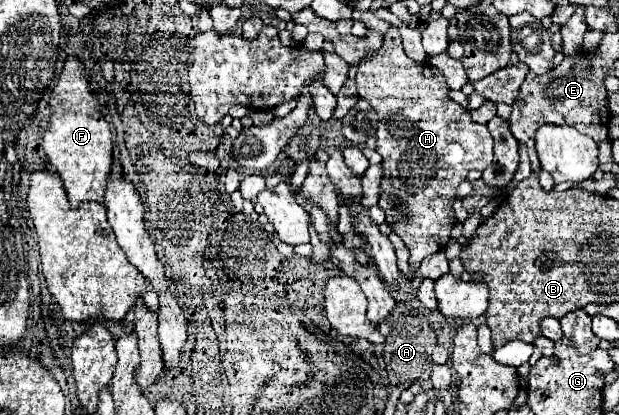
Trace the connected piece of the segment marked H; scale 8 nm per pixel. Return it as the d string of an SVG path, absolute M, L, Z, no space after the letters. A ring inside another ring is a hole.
M391 26L385 34L383 48L375 52L371 60L359 64L355 82L359 88L359 96L367 100L379 116L377 152L383 158L381 166L385 172L385 178L381 182L379 206L387 214L385 222L397 236L401 236L401 240L409 248L411 270L417 270L425 256L435 254L447 246L451 238L451 228L457 222L453 212L457 186L465 180L469 170L485 170L493 162L493 138L485 124L473 122L469 110L461 108L455 100L447 96L449 86L439 70L407 58L395 26Z

